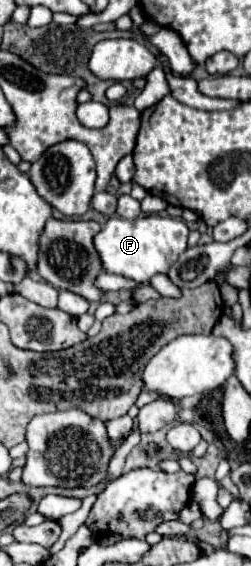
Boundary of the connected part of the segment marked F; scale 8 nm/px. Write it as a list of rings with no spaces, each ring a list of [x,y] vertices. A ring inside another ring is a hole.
[[[114,216],[106,226],[96,234],[94,244],[102,258],[106,272],[132,278],[136,282],[148,282],[156,274],[168,272],[168,268],[178,260],[178,256],[188,246],[188,226],[180,218],[162,218],[162,216],[140,216],[134,220],[122,220]]]

